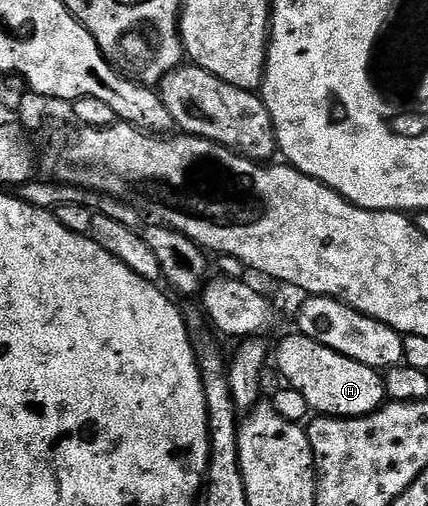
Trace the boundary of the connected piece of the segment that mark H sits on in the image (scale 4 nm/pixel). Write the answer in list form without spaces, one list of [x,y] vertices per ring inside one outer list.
[[[299,332],[288,334],[274,346],[274,366],[280,369],[287,385],[293,390],[302,392],[302,400],[306,400],[309,411],[326,418],[361,418],[373,414],[385,405],[385,375],[379,370],[370,368],[358,360],[350,360],[350,356],[342,356],[342,352],[334,352],[334,348],[326,348],[326,344],[318,344],[310,336]]]

